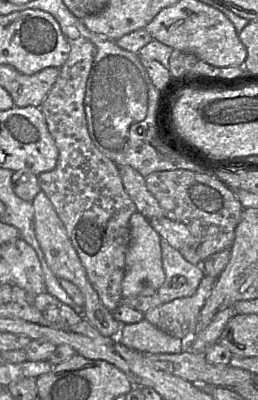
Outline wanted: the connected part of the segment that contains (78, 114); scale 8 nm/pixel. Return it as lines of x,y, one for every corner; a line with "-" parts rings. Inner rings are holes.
68,38
69,56
39,107
59,151
56,167
38,175
41,191
52,202
102,303
110,311
121,305
130,217
136,206
124,189
118,166
92,142
84,109
86,83
96,53
86,38

